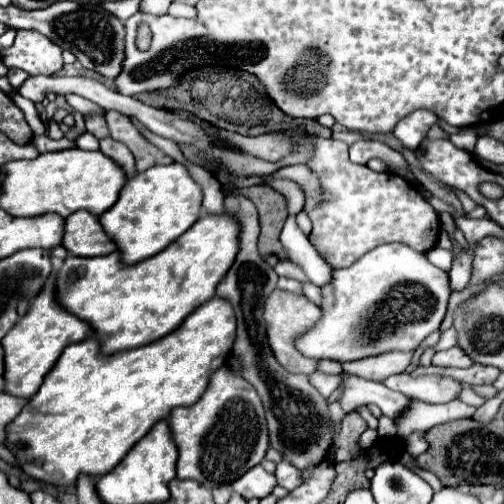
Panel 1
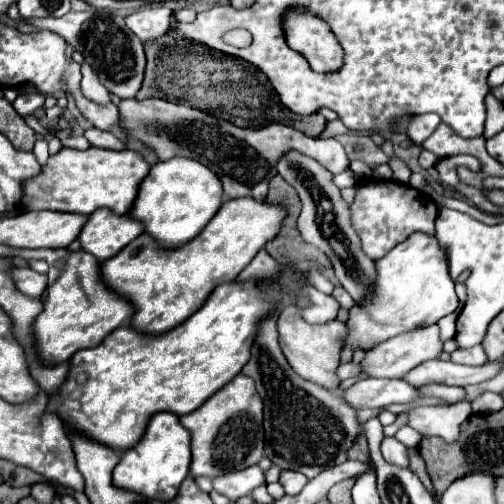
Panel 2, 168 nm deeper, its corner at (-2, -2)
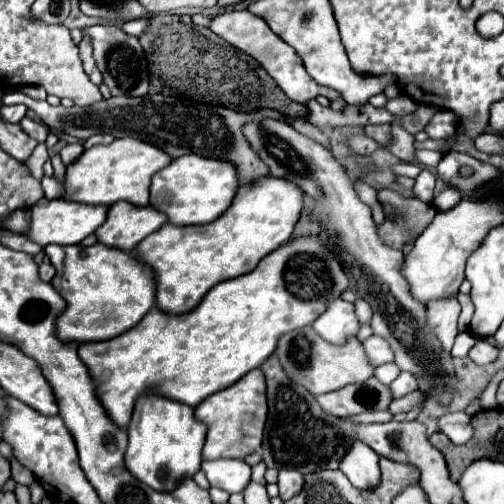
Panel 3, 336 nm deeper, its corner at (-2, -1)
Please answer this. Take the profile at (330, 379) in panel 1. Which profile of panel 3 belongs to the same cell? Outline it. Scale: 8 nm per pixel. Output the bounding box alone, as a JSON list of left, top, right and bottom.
[364,336,394,366]

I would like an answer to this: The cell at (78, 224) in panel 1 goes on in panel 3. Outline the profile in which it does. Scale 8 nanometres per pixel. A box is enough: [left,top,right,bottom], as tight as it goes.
[96,202,166,250]

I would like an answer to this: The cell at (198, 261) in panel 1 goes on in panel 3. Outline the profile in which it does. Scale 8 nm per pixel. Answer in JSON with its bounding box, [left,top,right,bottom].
[136,176,304,314]

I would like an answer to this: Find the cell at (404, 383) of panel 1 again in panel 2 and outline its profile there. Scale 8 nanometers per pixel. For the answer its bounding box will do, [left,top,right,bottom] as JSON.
[340,379,420,409]

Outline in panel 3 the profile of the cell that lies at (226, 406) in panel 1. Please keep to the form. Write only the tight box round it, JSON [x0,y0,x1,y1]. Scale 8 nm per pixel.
[196,368,268,460]

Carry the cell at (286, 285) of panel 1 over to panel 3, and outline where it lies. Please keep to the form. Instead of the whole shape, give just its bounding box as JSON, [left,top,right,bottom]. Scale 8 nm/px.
[312,298,360,344]

